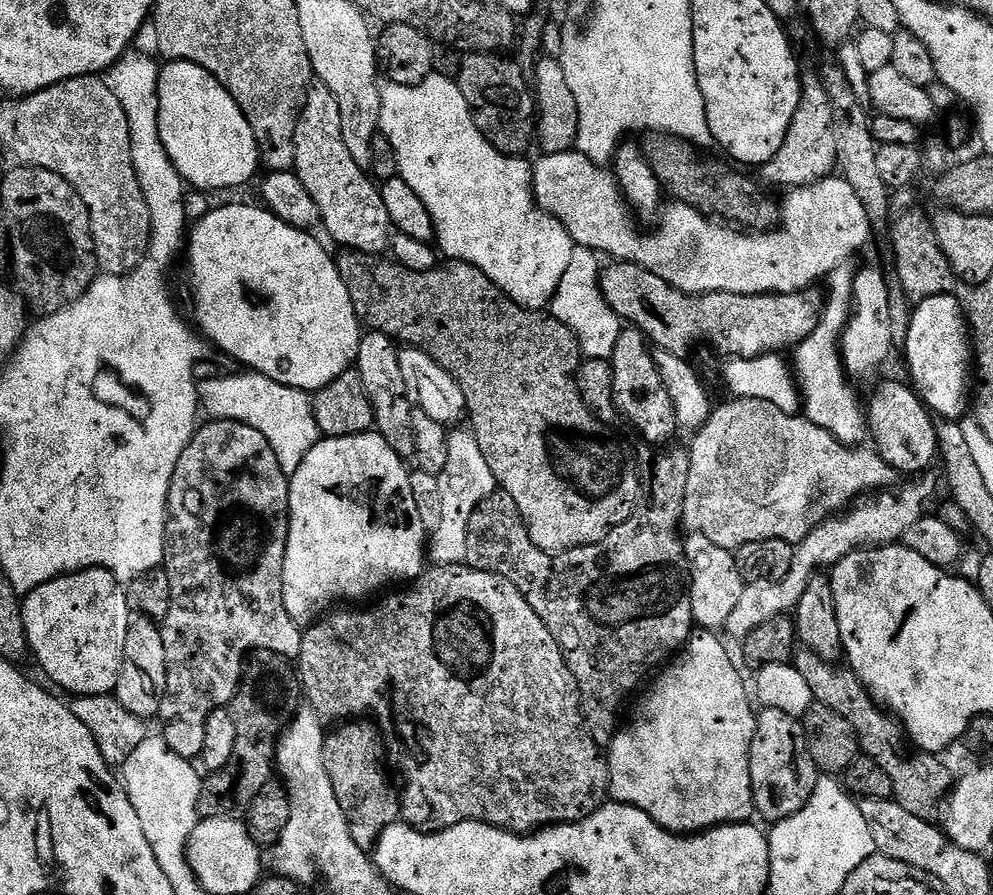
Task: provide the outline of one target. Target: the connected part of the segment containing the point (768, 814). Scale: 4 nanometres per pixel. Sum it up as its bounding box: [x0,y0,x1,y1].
[752,707,822,822]

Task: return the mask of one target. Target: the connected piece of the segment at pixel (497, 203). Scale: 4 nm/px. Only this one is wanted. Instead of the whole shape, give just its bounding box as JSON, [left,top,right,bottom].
[380,78,573,310]

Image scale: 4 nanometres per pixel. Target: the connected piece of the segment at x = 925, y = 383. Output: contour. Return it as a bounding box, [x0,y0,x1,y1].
[904,294,974,422]

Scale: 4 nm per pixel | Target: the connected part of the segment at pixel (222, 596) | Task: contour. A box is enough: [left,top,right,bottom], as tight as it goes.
[161,419,304,761]

